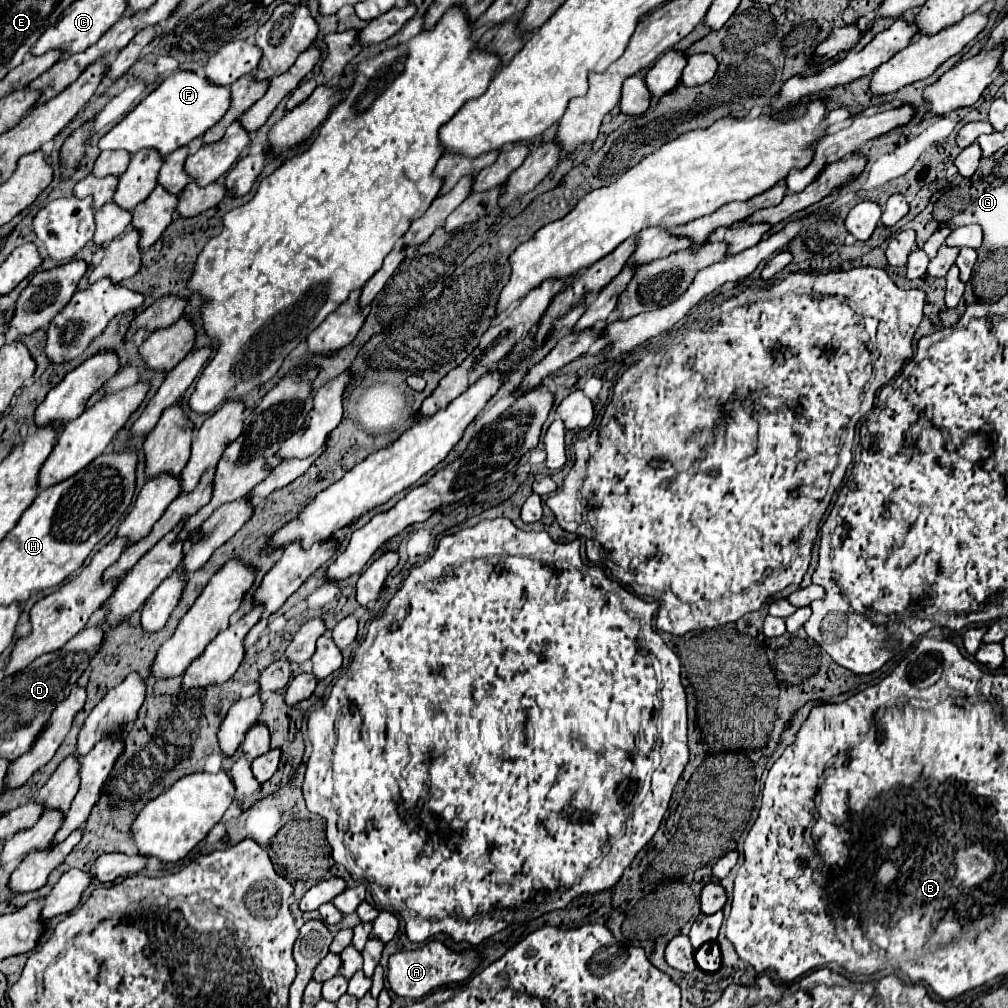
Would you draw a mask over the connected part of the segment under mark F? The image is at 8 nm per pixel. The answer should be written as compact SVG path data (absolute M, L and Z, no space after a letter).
M180 70L170 74L154 92L150 92L122 122L118 122L106 136L100 138L100 150L128 150L138 152L142 148L156 148L162 156L168 156L180 146L186 146L194 138L212 128L230 106L230 88L208 82L204 74L192 70Z

